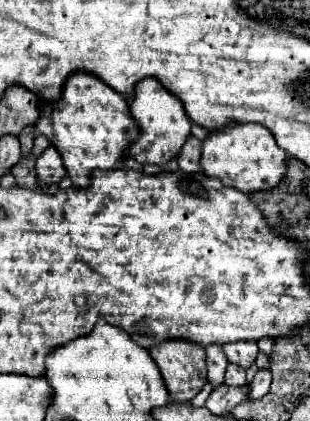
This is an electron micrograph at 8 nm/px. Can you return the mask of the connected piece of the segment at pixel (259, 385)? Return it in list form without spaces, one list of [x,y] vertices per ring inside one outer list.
[[[270,368],[258,370],[254,380],[250,382],[250,400],[262,398],[270,390],[270,384],[272,384],[272,370]]]

